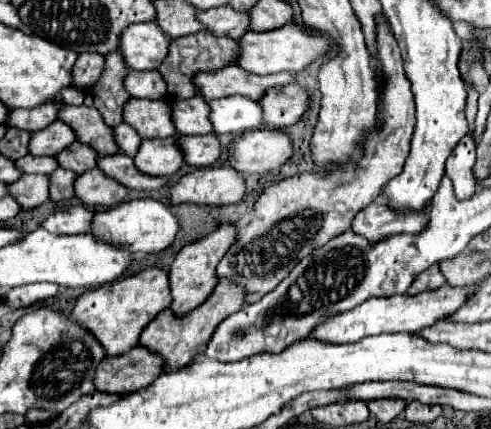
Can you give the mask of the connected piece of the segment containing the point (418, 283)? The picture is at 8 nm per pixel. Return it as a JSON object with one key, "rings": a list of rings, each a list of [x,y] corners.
{"rings":[[[434,264],[434,266],[430,266],[428,270],[424,270],[424,272],[414,280],[414,284],[410,286],[408,294],[418,294],[418,292],[422,292],[422,290],[436,290],[436,288],[440,288],[444,282],[446,282],[446,278],[442,276],[438,264]]]}

